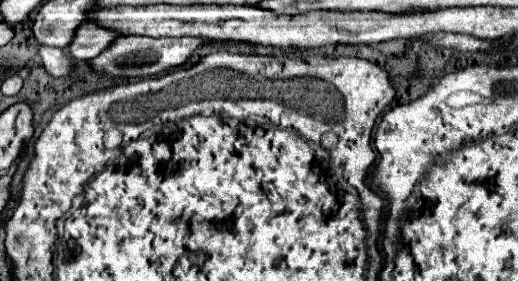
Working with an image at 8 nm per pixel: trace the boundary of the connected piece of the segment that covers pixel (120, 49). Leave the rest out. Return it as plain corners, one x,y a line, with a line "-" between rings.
121,36
101,56
91,60
93,68
111,76
155,76
169,68
183,66
199,46
207,44
207,38
143,38
143,36

